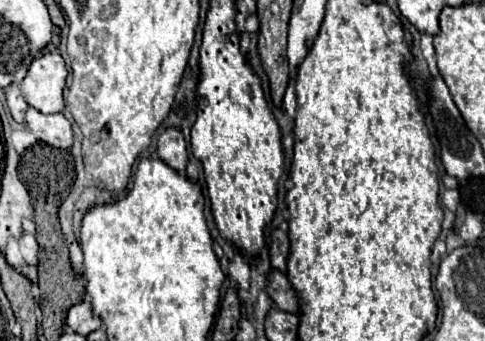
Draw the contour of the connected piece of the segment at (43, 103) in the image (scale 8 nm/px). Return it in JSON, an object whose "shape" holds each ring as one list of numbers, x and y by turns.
{"shape":[[44,53,36,57,20,81,20,91,28,105,38,109,40,113,60,113,64,111,62,89,66,85,66,65,62,55]]}

